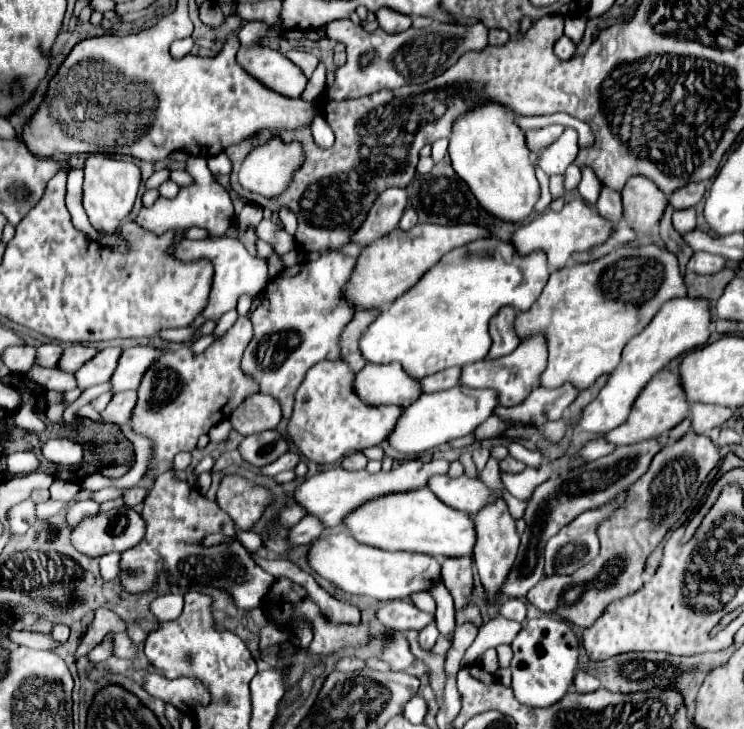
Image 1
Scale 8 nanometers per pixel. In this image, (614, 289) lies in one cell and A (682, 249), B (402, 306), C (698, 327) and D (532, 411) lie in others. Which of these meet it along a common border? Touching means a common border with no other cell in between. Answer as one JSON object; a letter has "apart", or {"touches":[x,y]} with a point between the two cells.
{"A":{"touches":[676,257]},"B":{"touches":[538,296]},"C":{"touches":[644,328]},"D":{"touches":[560,386]}}

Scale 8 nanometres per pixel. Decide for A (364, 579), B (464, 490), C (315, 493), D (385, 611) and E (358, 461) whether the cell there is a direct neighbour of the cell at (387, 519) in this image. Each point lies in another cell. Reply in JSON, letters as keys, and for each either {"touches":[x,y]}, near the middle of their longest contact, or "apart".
{"A":{"touches":[390,551]},"B":{"touches":[445,503]},"C":{"touches":[381,495]},"D":"apart","E":"apart"}

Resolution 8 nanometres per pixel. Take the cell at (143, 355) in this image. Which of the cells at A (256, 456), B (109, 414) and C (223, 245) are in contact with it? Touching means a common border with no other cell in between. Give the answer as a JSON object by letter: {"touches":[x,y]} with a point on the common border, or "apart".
{"A":"apart","B":{"touches":[124,391]},"C":"apart"}

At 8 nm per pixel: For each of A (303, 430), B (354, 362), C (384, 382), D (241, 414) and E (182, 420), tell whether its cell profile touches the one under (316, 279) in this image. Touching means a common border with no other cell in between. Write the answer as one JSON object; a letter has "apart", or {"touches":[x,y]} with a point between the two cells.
{"A":{"touches":[301,381]},"B":{"touches":[340,334]},"C":"apart","D":{"touches":[274,399]},"E":{"touches":[242,354]}}

